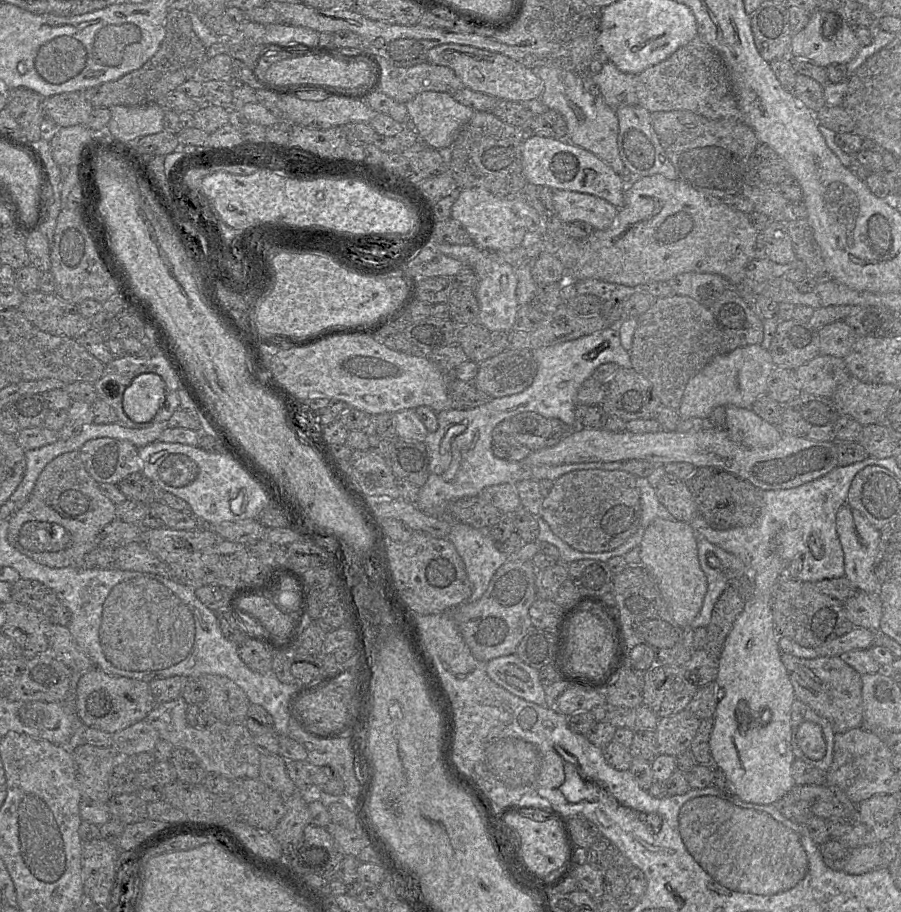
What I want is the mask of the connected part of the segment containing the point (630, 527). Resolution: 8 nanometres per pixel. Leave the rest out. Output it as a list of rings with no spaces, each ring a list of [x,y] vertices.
[[[577,470],[562,475],[544,497],[540,517],[551,531],[581,552],[605,552],[625,543],[638,529],[641,517],[636,476],[622,470]]]

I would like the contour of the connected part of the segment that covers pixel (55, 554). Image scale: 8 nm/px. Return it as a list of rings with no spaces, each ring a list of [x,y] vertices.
[[[74,450],[71,452],[63,453],[51,462],[49,462],[46,467],[40,473],[33,491],[31,492],[28,499],[23,503],[23,505],[18,508],[9,518],[9,527],[7,538],[9,543],[22,554],[33,559],[35,562],[51,567],[51,568],[63,568],[69,566],[81,566],[83,557],[92,551],[97,546],[97,536],[101,530],[108,525],[110,522],[116,518],[116,505],[107,498],[99,489],[99,483],[97,483],[92,476],[87,472],[84,461],[83,454],[80,450]]]

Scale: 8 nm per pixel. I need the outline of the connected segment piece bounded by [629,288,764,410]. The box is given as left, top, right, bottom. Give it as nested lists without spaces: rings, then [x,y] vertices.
[[[729,288],[711,306],[705,306],[689,296],[673,295],[657,298],[650,309],[637,318],[631,350],[632,368],[652,384],[663,406],[678,410],[685,386],[713,357],[736,348],[763,341],[763,318],[734,289]]]

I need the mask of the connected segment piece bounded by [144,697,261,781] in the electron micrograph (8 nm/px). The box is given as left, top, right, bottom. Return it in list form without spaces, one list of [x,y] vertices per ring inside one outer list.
[[[182,697],[158,703],[144,720],[157,730],[161,740],[167,741],[174,748],[183,748],[193,753],[207,774],[219,774],[231,781],[257,779],[261,754],[254,745],[254,735],[244,723],[215,721],[206,729],[198,729],[186,721],[187,706]]]

